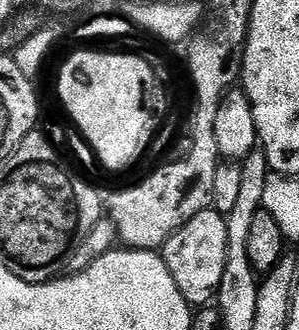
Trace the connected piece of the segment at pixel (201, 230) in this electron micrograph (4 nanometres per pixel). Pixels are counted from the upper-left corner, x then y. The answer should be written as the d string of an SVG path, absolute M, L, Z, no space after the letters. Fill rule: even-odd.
M209 208L193 215L185 227L181 227L170 239L163 244L161 256L165 267L169 267L169 275L173 275L173 283L177 283L177 291L186 299L192 307L207 307L216 300L221 287L221 275L225 275L225 259L229 251L229 231L227 230L227 218L224 214Z

